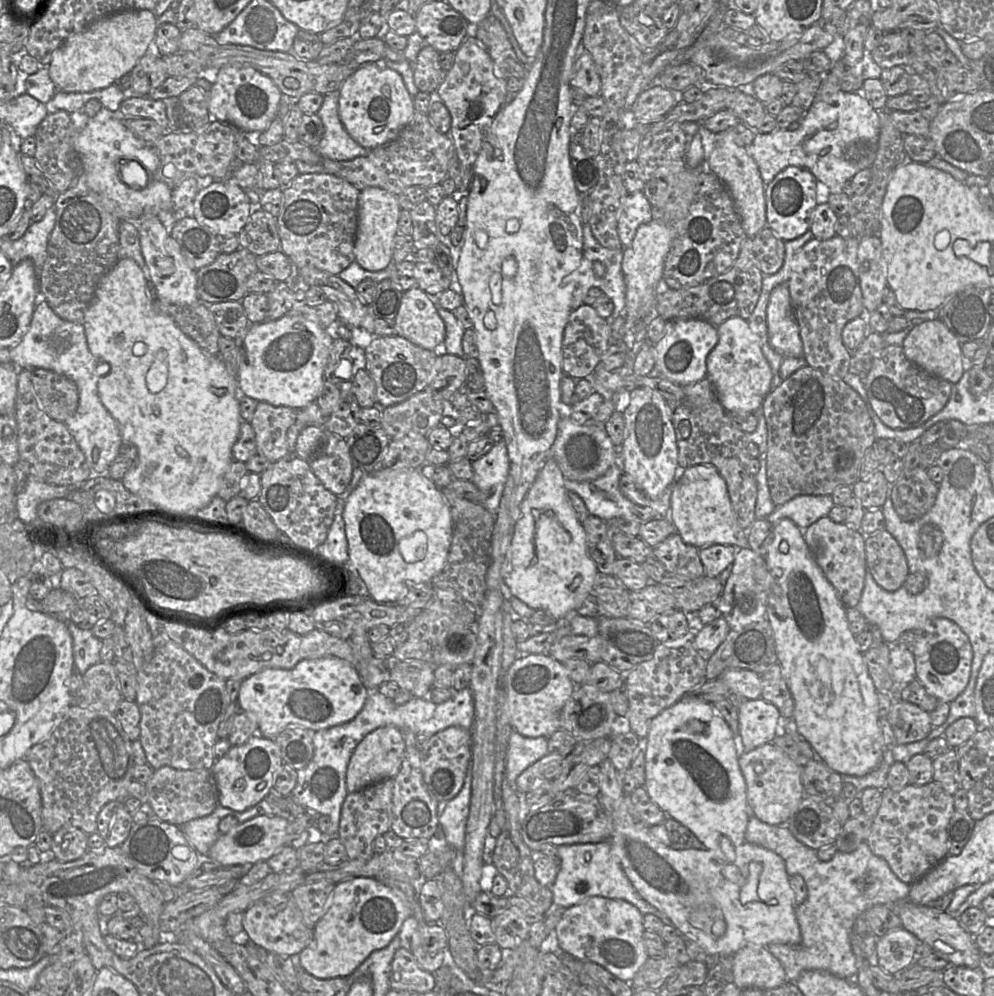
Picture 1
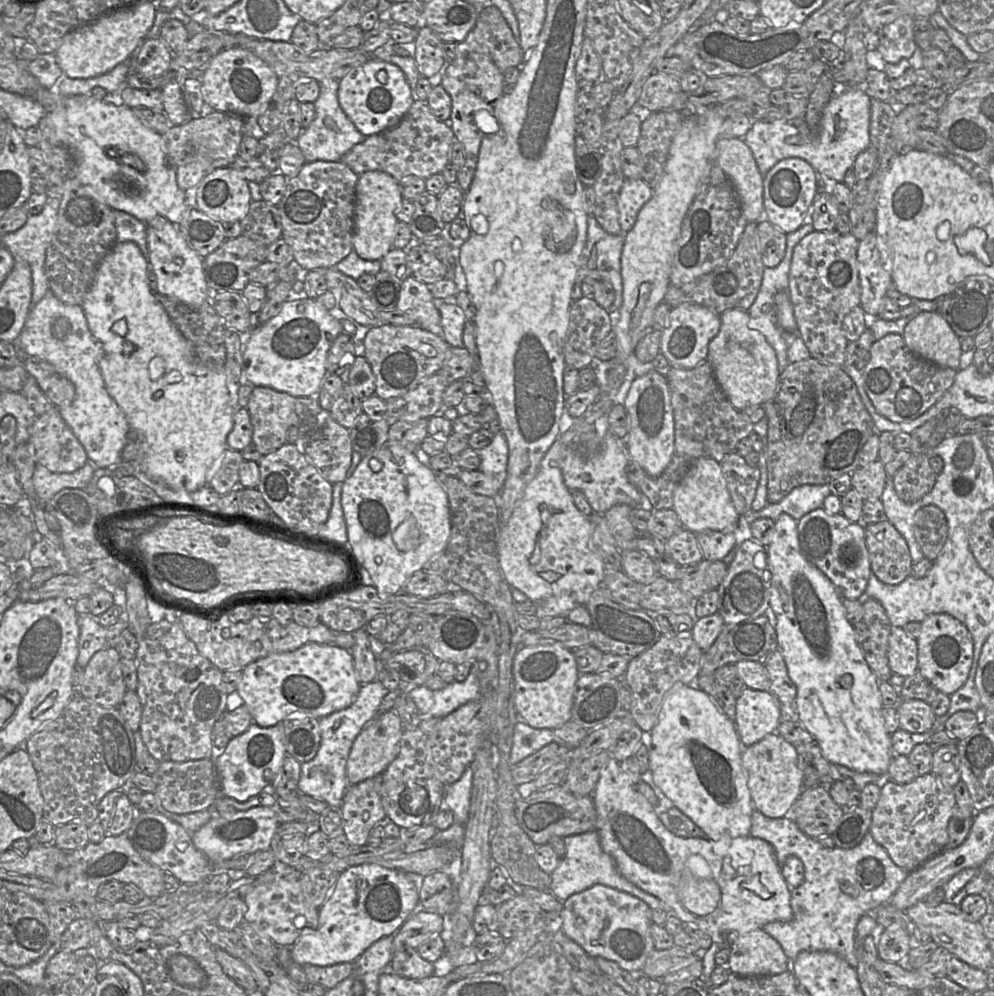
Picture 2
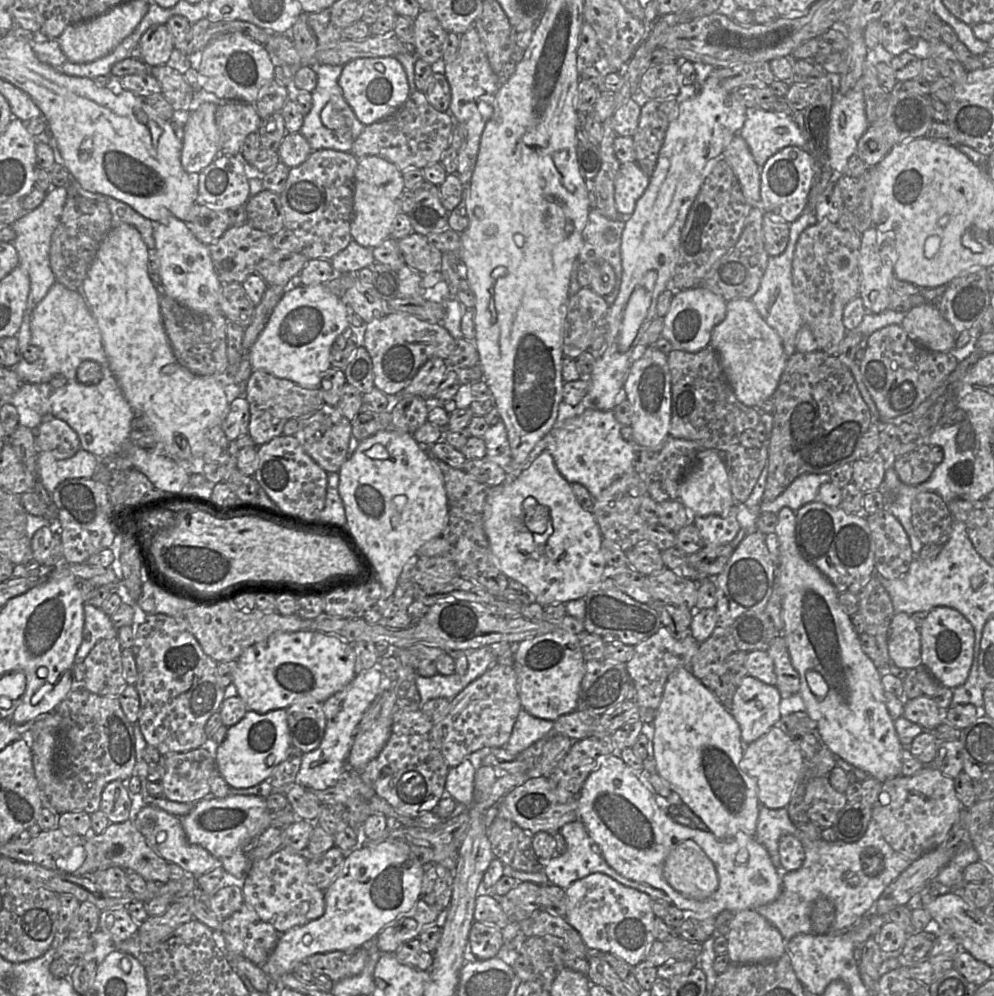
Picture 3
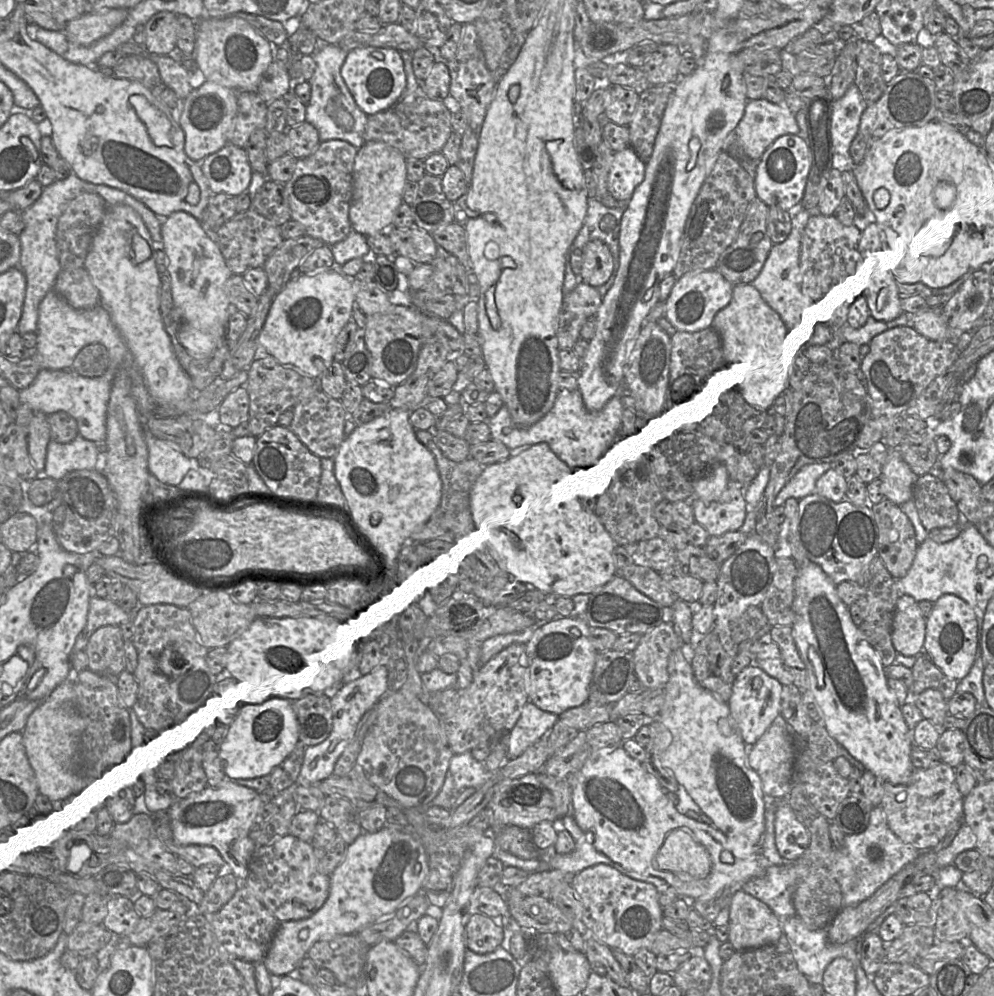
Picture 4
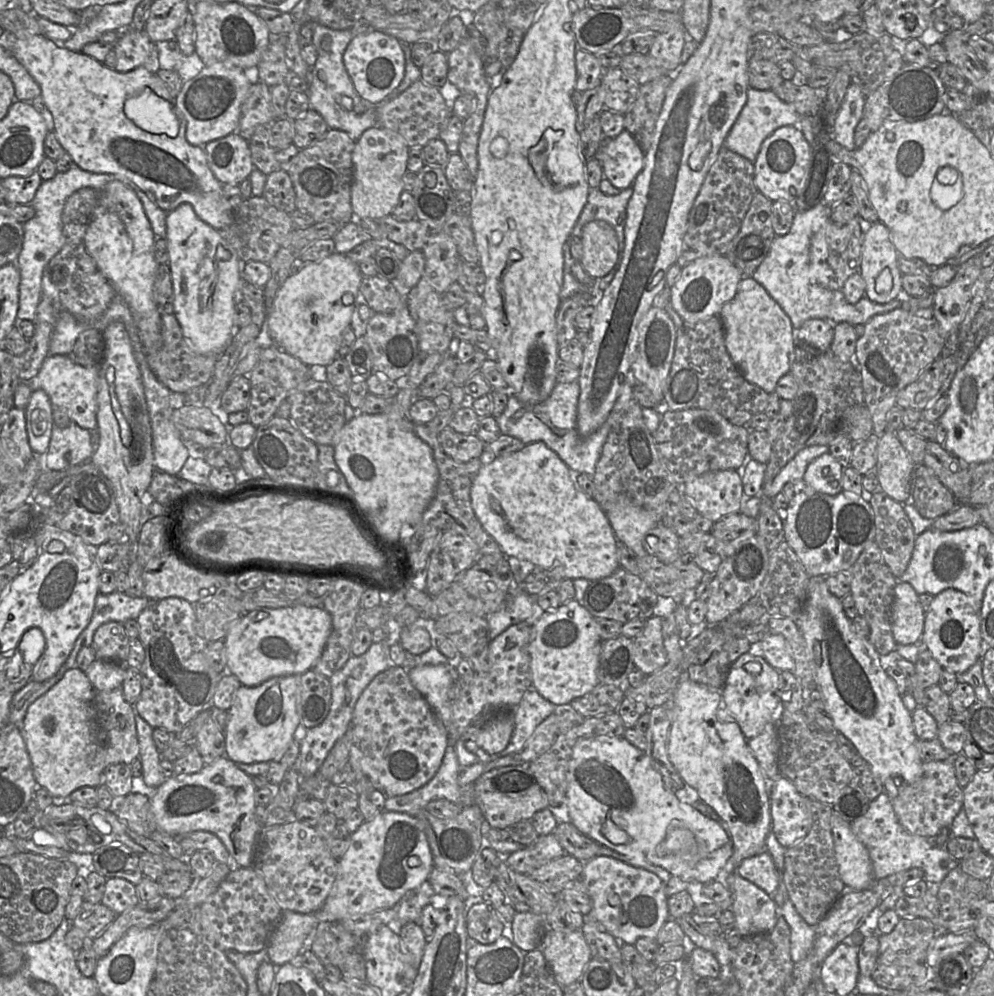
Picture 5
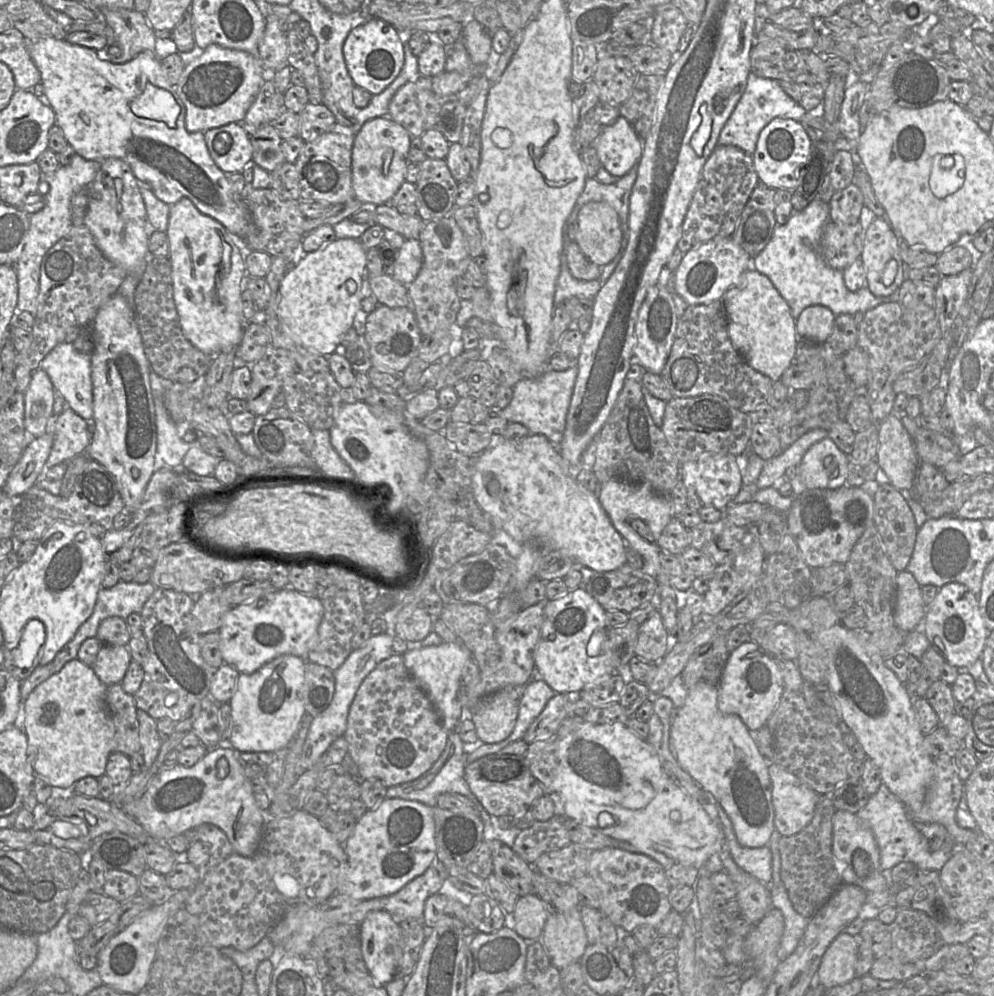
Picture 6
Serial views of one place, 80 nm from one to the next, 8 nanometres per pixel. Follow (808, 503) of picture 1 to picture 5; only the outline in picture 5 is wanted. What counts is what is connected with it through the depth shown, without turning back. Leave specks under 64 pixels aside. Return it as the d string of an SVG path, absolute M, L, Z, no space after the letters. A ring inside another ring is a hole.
M813 445L800 450L780 471L770 485L765 486L763 480L762 496L774 499L783 491L783 487L787 483L803 480L808 465L826 452L829 452L829 448L824 445Z

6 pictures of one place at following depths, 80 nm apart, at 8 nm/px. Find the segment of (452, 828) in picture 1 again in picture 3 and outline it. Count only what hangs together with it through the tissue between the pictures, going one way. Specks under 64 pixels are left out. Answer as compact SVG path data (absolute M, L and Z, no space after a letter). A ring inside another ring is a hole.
M469 758L456 767L449 768L446 778L446 795L457 803L470 808L473 803L474 777L476 769Z

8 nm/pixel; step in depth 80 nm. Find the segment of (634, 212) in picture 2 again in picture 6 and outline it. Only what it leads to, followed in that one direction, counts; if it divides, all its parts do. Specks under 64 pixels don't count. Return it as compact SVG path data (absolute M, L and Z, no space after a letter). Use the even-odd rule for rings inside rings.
M622 115L613 124L603 126L594 146L596 147L602 166L616 178L623 177L637 165L643 153L643 140Z

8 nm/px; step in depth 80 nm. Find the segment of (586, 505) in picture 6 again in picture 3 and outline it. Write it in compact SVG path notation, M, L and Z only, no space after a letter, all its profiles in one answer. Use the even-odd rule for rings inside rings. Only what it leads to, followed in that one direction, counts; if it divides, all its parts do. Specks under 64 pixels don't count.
M543 451L527 467L517 467L514 468L514 470L517 470L518 473L512 479L508 478L507 473L507 479L505 482L497 487L489 489L484 508L484 530L493 556L498 563L498 568L508 579L516 580L525 586L528 589L530 596L544 608L553 603L566 604L571 600L579 598L584 599L587 593L606 575L606 564L601 551L603 536L593 512L584 510L579 505L573 493L571 484L567 482L558 471L550 452Z

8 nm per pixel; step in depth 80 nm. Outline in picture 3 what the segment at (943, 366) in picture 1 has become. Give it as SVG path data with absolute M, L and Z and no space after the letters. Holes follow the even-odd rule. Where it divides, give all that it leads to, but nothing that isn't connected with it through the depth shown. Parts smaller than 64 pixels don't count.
M926 302L906 312L902 327L908 337L919 345L937 352L956 349L956 333L944 318L937 303Z

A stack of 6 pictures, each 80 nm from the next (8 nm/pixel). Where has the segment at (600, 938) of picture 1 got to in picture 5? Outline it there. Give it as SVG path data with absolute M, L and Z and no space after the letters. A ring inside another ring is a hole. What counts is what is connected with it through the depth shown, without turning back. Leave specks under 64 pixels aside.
M596 855L584 862L580 875L592 900L591 914L619 943L635 944L640 937L656 938L670 918L663 882L653 872L624 860Z

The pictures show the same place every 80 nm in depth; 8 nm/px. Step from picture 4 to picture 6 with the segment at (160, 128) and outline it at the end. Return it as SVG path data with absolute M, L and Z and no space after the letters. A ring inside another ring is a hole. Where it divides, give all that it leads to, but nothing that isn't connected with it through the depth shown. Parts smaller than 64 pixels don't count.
M146 84L143 92L130 103L134 115L164 122L170 128L176 127L180 107L172 94L152 84Z

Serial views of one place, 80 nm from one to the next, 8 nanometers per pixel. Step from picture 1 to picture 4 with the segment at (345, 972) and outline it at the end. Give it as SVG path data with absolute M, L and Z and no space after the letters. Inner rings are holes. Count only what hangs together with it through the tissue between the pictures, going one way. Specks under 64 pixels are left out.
M385 826L376 833L367 833L361 828L361 834L348 845L343 861L331 876L330 891L324 905L309 918L280 923L264 958L264 965L271 975L276 977L275 980L286 975L294 975L298 965L316 942L332 939L336 935L357 934L365 927L393 913L407 898L422 892L429 870L428 855L423 845L407 831Z

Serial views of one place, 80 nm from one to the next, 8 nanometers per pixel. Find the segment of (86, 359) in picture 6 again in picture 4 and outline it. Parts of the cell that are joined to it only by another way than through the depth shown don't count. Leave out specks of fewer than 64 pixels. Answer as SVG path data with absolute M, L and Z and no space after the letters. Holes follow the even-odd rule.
M109 365L106 372L95 378L83 377L71 370L39 371L33 383L19 393L19 401L28 405L33 412L42 412L47 416L56 412L65 412L77 423L79 434L90 441L103 445L106 437L107 405L115 375L122 371Z

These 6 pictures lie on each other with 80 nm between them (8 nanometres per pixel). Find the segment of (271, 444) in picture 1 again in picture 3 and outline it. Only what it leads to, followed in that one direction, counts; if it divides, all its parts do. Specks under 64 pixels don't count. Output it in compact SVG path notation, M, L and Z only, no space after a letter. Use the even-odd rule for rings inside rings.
M262 370L252 371L245 389L250 411L249 435L257 447L283 435L284 425L290 419L299 420L309 416L324 404L320 387L303 388L290 380L277 378Z

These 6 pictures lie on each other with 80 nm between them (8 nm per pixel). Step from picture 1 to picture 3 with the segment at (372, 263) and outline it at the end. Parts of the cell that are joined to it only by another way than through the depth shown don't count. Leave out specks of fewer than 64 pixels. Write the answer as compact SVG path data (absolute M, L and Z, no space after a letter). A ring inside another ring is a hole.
M378 156L358 158L351 221L352 239L363 247L373 249L390 238L404 190L403 172L393 163Z

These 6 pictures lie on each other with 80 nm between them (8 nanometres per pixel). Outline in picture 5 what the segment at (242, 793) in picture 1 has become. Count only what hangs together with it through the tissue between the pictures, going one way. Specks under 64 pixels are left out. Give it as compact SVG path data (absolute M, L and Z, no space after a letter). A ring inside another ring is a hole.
M301 675L271 678L259 686L241 685L230 707L225 731L226 757L236 764L271 762L279 759L293 740L300 724L297 690Z

